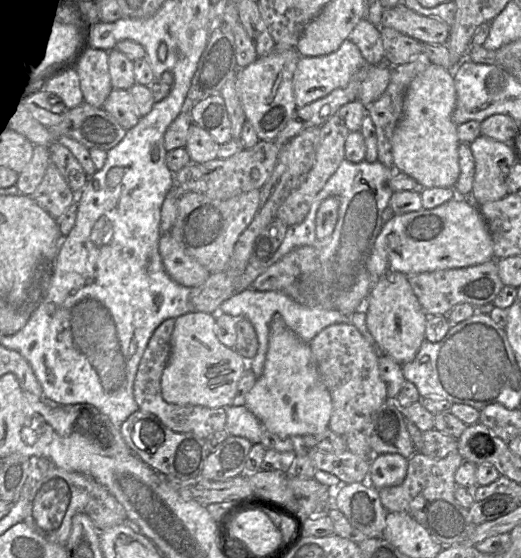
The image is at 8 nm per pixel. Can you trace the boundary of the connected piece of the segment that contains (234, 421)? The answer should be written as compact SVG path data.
M231 405L225 409L227 414L225 429L230 435L243 437L252 444L261 443L262 424L246 406Z

